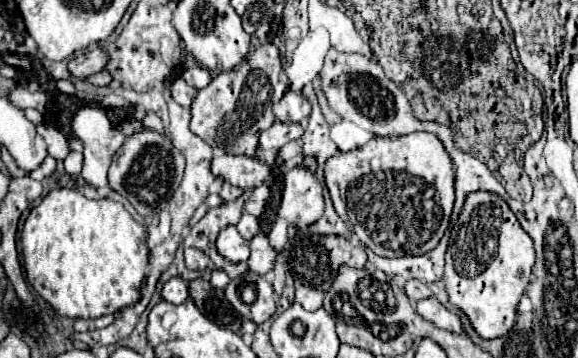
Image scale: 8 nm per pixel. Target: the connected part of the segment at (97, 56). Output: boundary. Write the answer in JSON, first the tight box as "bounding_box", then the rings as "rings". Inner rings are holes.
{"bounding_box":[67,47,107,79],"rings":[[[95,47],[93,51],[83,53],[83,55],[75,57],[75,59],[71,59],[67,63],[67,69],[69,69],[69,73],[73,77],[85,79],[85,77],[101,71],[105,67],[105,63],[107,63],[107,51],[103,47]]]}

